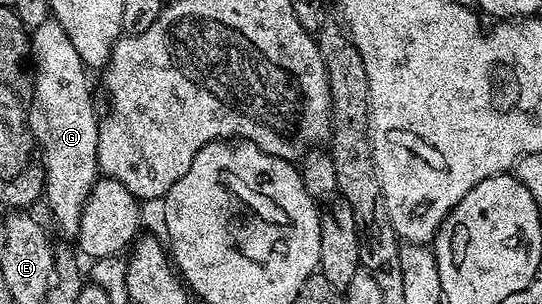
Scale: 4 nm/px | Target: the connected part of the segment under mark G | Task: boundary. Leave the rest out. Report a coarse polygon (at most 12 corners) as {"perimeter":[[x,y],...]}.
{"perimeter":[[52,19],[32,30],[43,197],[73,239],[99,180],[90,74]]}

